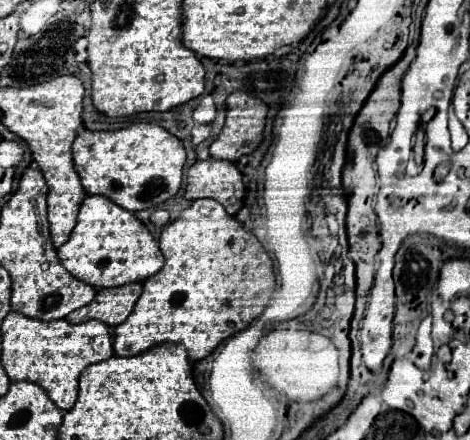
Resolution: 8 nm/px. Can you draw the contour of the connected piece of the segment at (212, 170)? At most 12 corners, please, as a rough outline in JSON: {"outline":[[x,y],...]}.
{"outline":[[223,159],[187,171],[187,199],[217,199],[235,215],[245,197],[243,175]]}

